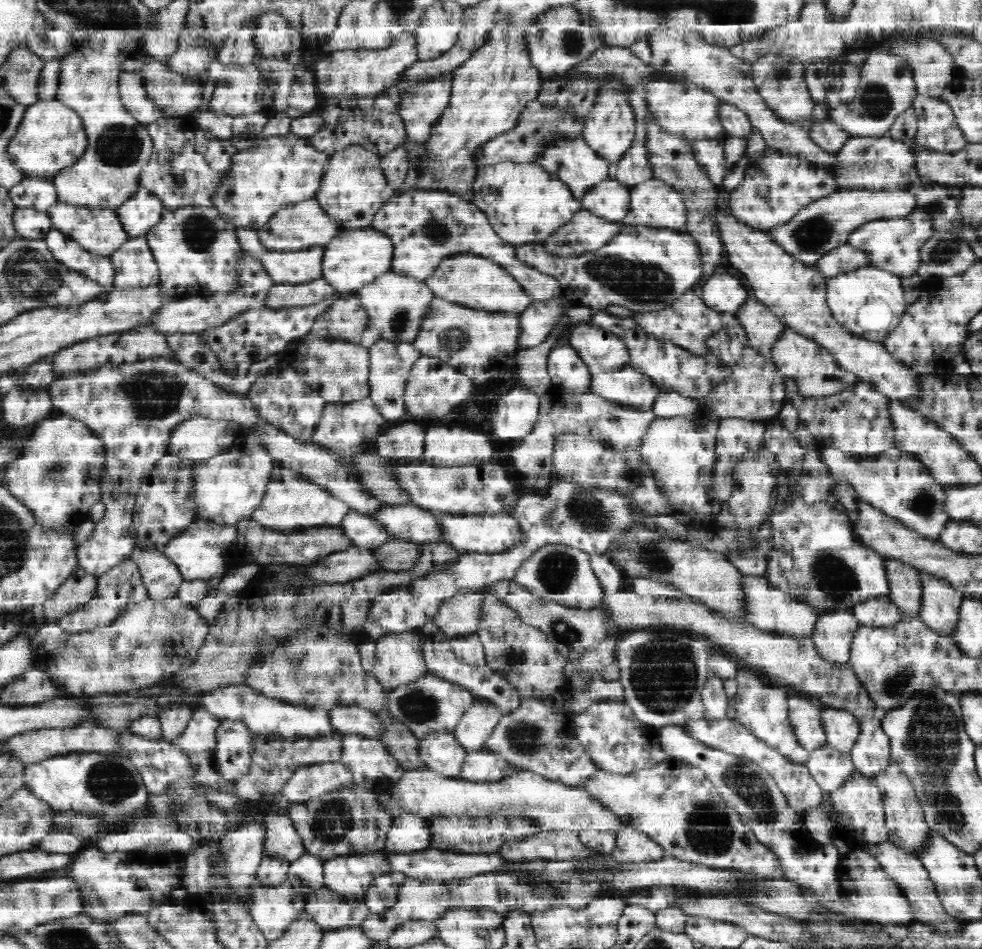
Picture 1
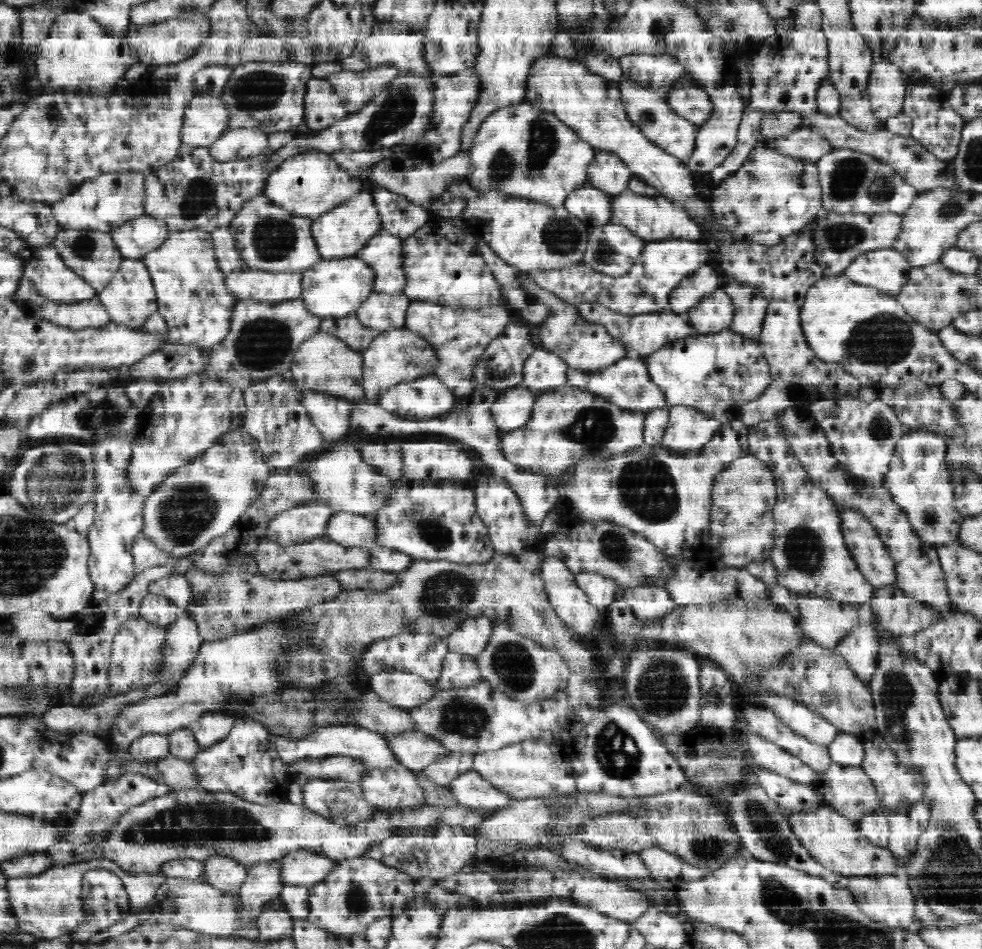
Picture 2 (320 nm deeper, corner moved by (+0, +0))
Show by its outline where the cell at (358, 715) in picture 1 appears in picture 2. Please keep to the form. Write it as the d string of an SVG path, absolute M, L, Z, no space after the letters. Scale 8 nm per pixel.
M416 730L405 731L402 734L382 734L384 740L388 741L388 748L398 757L400 764L411 771L420 771L436 758L444 758L448 750L440 741Z

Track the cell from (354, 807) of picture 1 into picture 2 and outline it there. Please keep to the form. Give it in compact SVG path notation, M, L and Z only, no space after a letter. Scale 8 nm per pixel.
M305 848L288 852L281 860L282 881L288 886L314 886L335 868L338 862L314 854Z

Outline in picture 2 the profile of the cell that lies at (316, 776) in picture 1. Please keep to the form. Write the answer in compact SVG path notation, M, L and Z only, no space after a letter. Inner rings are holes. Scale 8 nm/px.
M314 778L302 786L304 804L314 814L322 814L338 826L348 826L356 822L364 822L373 814L373 808L364 802L362 790L355 782L344 779ZM372 810L372 812L370 812Z

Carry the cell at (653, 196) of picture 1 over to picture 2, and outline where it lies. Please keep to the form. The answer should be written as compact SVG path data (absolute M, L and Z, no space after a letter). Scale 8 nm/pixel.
M629 188L620 192L611 202L610 222L619 223L628 227L634 234L646 242L652 242L656 238L686 238L686 240L698 240L702 236L702 229L692 218L688 218L686 209L668 200L664 195L648 196L639 195Z

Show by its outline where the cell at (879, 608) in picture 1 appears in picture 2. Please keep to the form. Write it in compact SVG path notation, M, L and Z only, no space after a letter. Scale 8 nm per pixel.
M896 586L876 589L869 601L876 624L896 637L914 636L944 615L909 597Z

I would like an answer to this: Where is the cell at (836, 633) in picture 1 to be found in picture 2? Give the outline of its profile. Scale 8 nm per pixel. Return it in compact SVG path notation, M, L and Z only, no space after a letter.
M822 597L796 598L799 626L807 638L826 649L834 649L858 625L859 605L826 601Z

